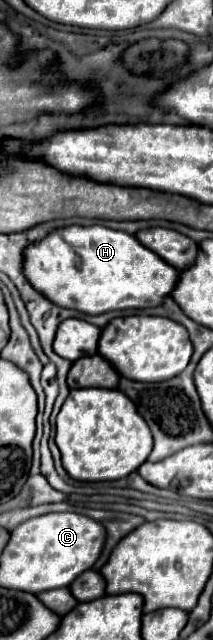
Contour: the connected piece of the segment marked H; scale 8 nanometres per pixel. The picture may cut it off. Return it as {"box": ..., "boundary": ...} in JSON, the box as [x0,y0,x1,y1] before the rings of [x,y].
{"box":[24,225,180,315],"boundary":[[[72,225],[52,231],[26,249],[24,275],[52,303],[100,315],[116,309],[158,307],[174,291],[180,273],[130,233],[100,225]]]}

